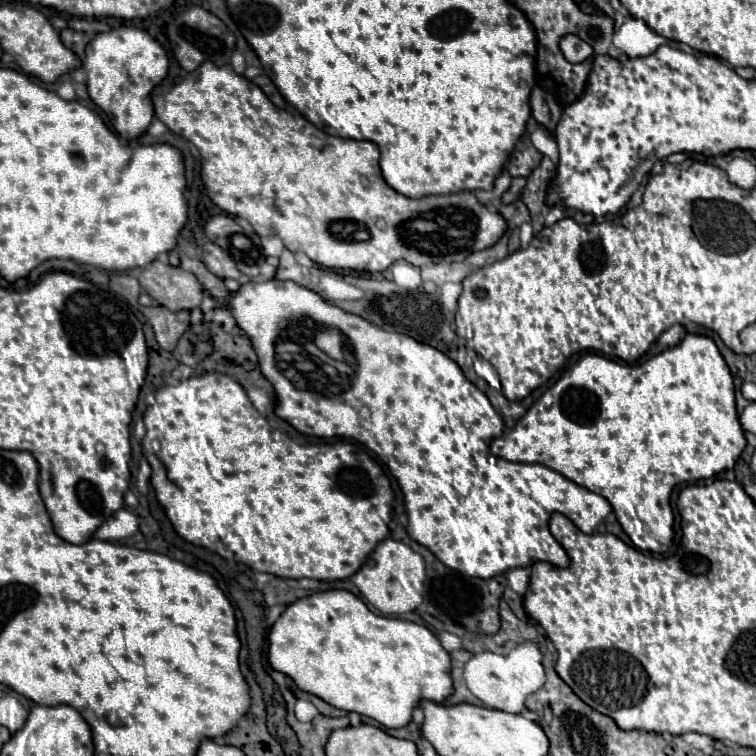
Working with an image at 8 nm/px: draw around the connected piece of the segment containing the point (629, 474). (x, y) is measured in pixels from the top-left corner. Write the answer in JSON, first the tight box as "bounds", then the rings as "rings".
{"bounds":[490,334,746,554],"rings":[[[686,334],[680,344],[664,350],[662,354],[654,356],[652,360],[648,360],[642,366],[638,366],[638,364],[630,366],[630,364],[614,362],[614,360],[608,360],[603,355],[588,352],[550,390],[546,390],[542,394],[542,398],[518,420],[518,424],[508,434],[502,434],[500,438],[492,440],[490,450],[492,450],[494,456],[500,456],[500,458],[510,460],[510,462],[528,462],[528,464],[536,462],[536,464],[544,464],[544,466],[560,472],[568,480],[572,480],[572,482],[588,488],[590,492],[596,492],[600,496],[604,494],[604,498],[612,504],[614,514],[616,514],[620,526],[630,536],[630,540],[634,542],[634,546],[640,548],[640,550],[654,552],[654,554],[664,554],[664,552],[670,550],[672,538],[674,538],[674,512],[672,512],[672,506],[670,506],[672,488],[676,484],[682,484],[682,482],[704,480],[704,478],[710,478],[714,474],[720,474],[724,470],[734,468],[734,464],[736,464],[738,456],[742,454],[744,446],[746,446],[746,438],[744,438],[744,430],[740,428],[738,414],[736,414],[734,382],[732,382],[732,374],[730,374],[730,370],[728,370],[728,366],[724,362],[724,358],[720,356],[716,344],[710,338],[698,336],[698,334]]]}

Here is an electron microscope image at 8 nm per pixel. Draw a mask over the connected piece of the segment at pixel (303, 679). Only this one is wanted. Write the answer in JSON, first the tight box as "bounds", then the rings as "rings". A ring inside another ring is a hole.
{"bounds":[268,590,454,728],"rings":[[[348,590],[314,592],[300,598],[274,622],[268,640],[268,660],[272,668],[288,674],[300,690],[316,694],[340,710],[374,718],[386,728],[402,728],[410,724],[412,712],[422,700],[444,702],[454,692],[450,654],[442,648],[432,630],[408,620],[376,616],[358,596]]]}

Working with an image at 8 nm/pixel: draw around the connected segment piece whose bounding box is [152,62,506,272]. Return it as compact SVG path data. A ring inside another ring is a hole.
M204 62L200 64L194 72L188 74L186 80L174 84L168 92L164 92L162 86L156 86L154 92L152 92L152 104L154 104L154 114L158 120L162 120L174 134L182 134L186 140L190 140L202 154L202 182L206 186L206 194L210 196L210 200L222 208L224 212L232 214L232 216L240 216L240 218L246 218L250 222L250 226L256 230L258 236L278 236L282 238L284 246L292 252L304 252L312 262L316 262L318 266L322 268L334 268L334 270L356 270L356 272L382 272L386 270L394 260L400 260L404 258L406 262L414 264L414 266L424 266L424 264L430 264L430 262L462 262L468 254L476 252L476 250L486 250L490 248L506 230L506 220L498 214L498 212L490 212L484 208L484 204L480 204L476 200L476 196L472 192L458 192L458 194L448 194L448 196L424 196L420 200L414 200L414 198L406 198L402 194L398 194L396 190L392 190L382 174L380 174L380 166L378 166L378 158L380 158L380 152L378 152L378 146L374 142L368 142L368 140L346 140L346 138L338 138L338 136L330 136L330 134L324 134L322 130L318 130L314 124L310 124L306 118L302 116L292 116L290 112L286 110L280 110L276 108L268 98L266 94L250 80L246 80L244 76L236 74L232 70L230 64L224 64L224 66L216 66L214 62ZM336 220L350 220L350 222L356 222L360 226L366 228L366 234L368 238L366 240L340 240L336 238L332 232L330 232L330 224L336 222ZM376 220L384 220L386 222L386 228L380 230L376 226Z

